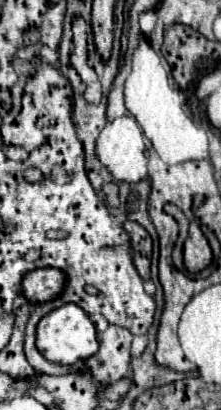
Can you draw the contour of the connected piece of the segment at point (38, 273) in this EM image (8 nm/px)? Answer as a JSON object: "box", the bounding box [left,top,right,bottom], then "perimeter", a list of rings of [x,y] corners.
{"box":[19,267,65,303],"perimeter":[[[51,267],[35,269],[23,277],[19,293],[29,303],[45,303],[59,297],[59,293],[63,291],[63,283],[65,283],[63,271]]]}

